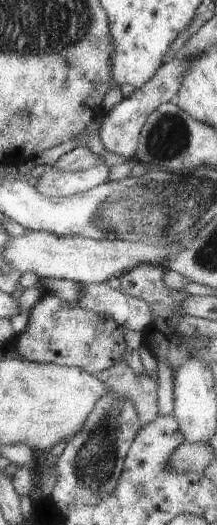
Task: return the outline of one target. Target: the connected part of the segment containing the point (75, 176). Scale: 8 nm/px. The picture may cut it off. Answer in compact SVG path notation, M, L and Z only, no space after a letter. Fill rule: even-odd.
M105 162L75 172L60 171L49 166L39 179L33 180L33 185L45 196L71 196L87 192L93 187L107 182L110 177L109 173L109 165L106 165Z

